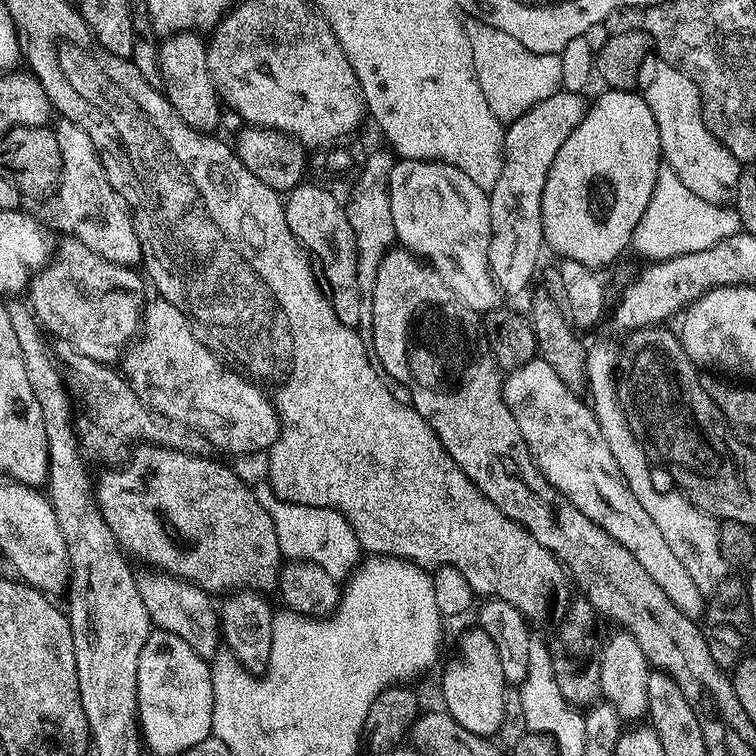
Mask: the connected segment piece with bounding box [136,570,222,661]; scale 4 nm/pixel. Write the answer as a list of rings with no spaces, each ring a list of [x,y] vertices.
[[[152,570],[154,572],[140,572],[136,577],[136,585],[138,586],[138,594],[142,594],[142,602],[146,606],[146,610],[150,614],[153,625],[159,631],[169,632],[170,634],[178,634],[178,638],[182,638],[182,642],[190,642],[192,649],[197,652],[200,657],[206,661],[211,661],[216,655],[222,638],[220,625],[218,623],[218,608],[214,603],[213,597],[205,592],[203,588],[199,588],[196,584],[192,584],[189,580],[184,580],[181,576],[175,576],[167,570]]]

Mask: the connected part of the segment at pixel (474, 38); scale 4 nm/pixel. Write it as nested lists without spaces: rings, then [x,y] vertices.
[[[468,16],[464,22],[466,38],[470,38],[470,54],[474,54],[474,70],[478,86],[482,86],[482,95],[486,97],[486,106],[490,106],[490,116],[498,118],[507,126],[522,118],[526,110],[538,106],[562,88],[562,62],[557,54],[534,54],[526,50],[518,38],[494,30],[486,22]]]

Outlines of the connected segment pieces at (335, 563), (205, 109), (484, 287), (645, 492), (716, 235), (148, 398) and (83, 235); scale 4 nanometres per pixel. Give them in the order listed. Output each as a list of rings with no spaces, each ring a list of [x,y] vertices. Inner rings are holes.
[[[267,482],[255,485],[254,491],[262,510],[270,514],[274,530],[278,534],[278,546],[285,557],[295,560],[310,560],[322,566],[338,582],[343,581],[355,569],[362,558],[362,549],[354,530],[341,512],[322,506],[302,506],[286,502],[276,496],[276,491]]]
[[[191,30],[175,32],[173,36],[161,39],[158,44],[159,87],[170,106],[195,132],[215,133],[220,124],[222,101],[216,91],[212,76],[208,72],[208,46],[197,33]]]
[[[400,158],[392,165],[388,193],[397,241],[427,262],[475,312],[483,314],[501,307],[502,292],[488,261],[492,237],[488,192],[452,165]]]
[[[596,344],[588,348],[587,391],[592,392],[591,410],[602,430],[602,438],[606,438],[606,446],[610,446],[610,454],[614,454],[614,462],[618,462],[618,470],[622,470],[634,498],[642,502],[642,510],[650,514],[654,526],[658,526],[658,534],[662,534],[662,538],[666,538],[666,546],[674,550],[674,558],[678,558],[678,562],[686,566],[686,574],[690,574],[694,586],[698,586],[700,593],[707,598],[730,572],[730,566],[722,558],[722,550],[718,546],[717,521],[695,508],[688,497],[679,491],[654,490],[650,483],[650,470],[653,465],[644,453],[644,447],[636,441],[636,436],[630,430],[616,393],[617,367],[618,352],[615,347],[612,349],[608,344]]]
[[[661,166],[654,182],[654,192],[650,194],[650,202],[646,206],[646,214],[642,214],[632,235],[631,247],[655,262],[706,250],[738,231],[741,231],[740,215],[735,207],[705,202],[682,183],[682,178],[678,178],[672,168]]]
[[[159,298],[149,299],[142,311],[142,327],[127,345],[122,356],[122,375],[129,386],[152,411],[165,421],[181,420],[184,424],[197,424],[200,428],[221,428],[224,440],[232,452],[267,453],[280,436],[280,417],[271,400],[241,373],[225,364],[216,353],[200,340],[197,329],[178,306]]]
[[[65,119],[59,123],[55,129],[59,152],[62,154],[58,197],[60,196],[60,208],[72,227],[71,235],[110,262],[125,266],[139,265],[142,257],[132,213],[118,190],[110,186],[94,142],[76,123]]]

